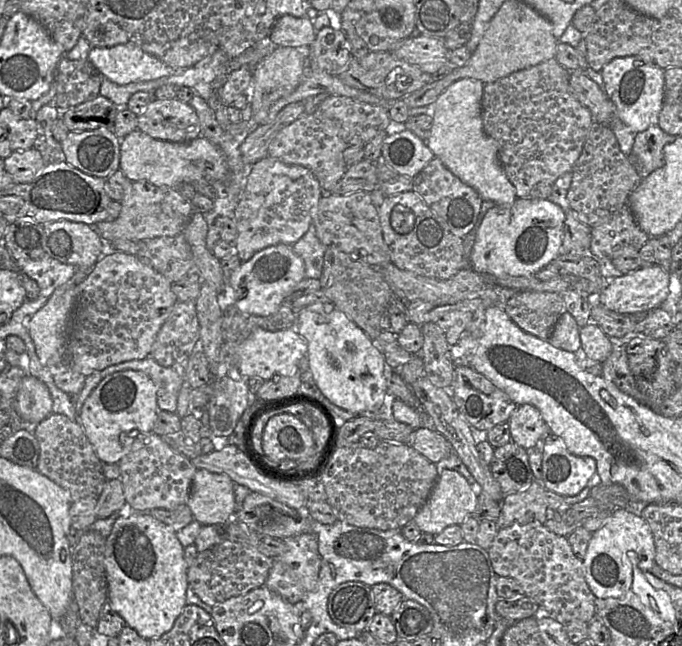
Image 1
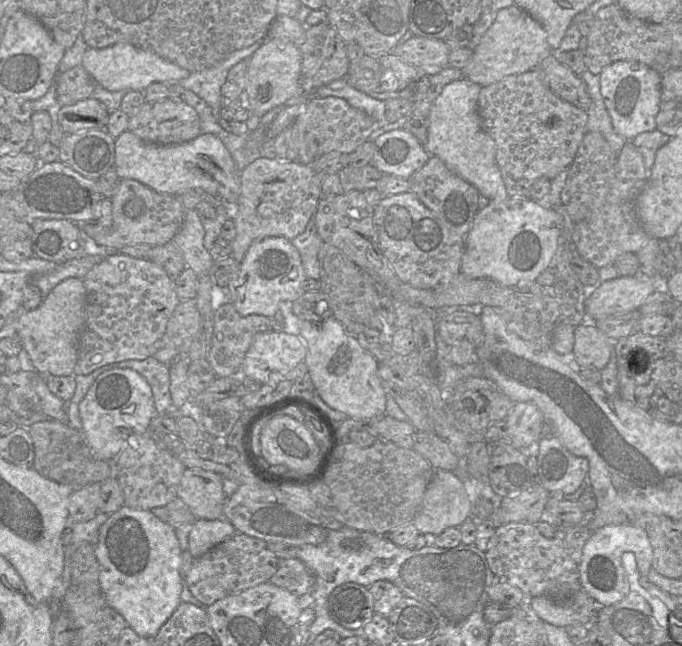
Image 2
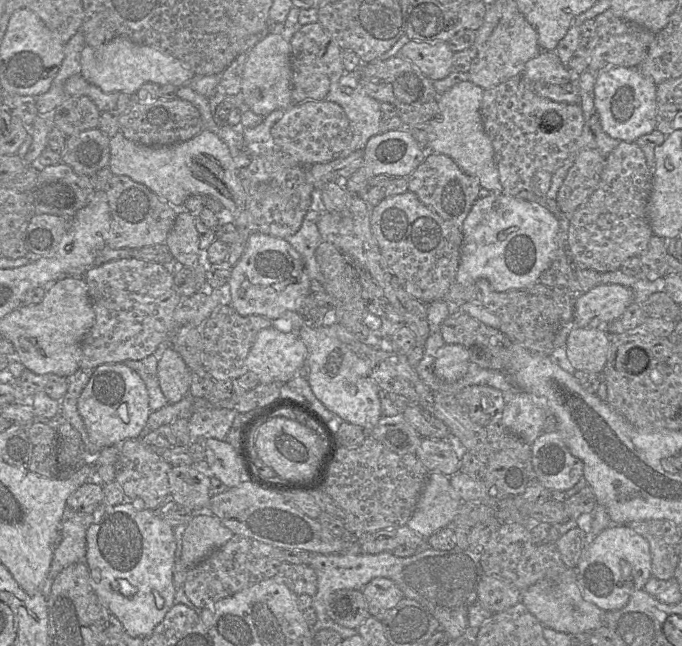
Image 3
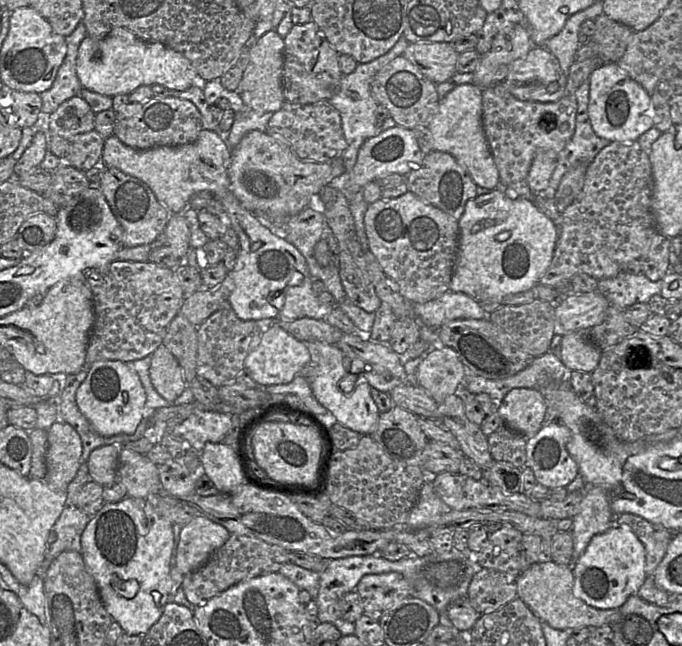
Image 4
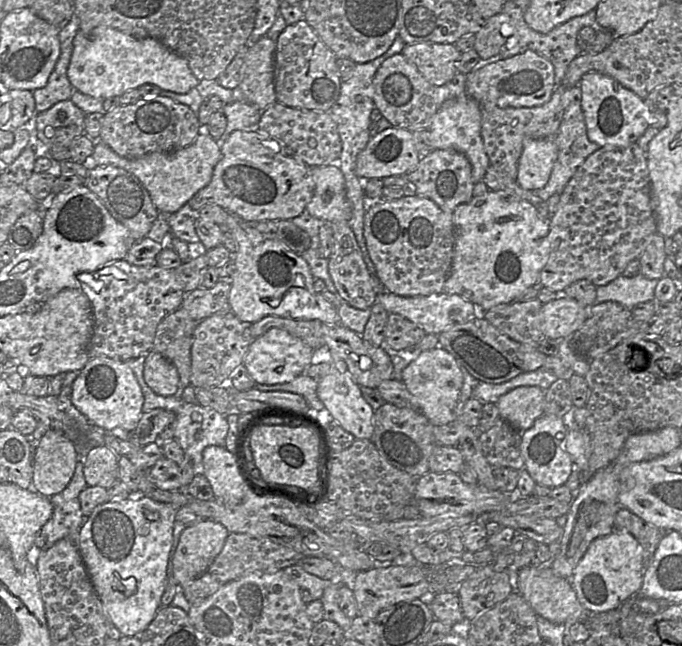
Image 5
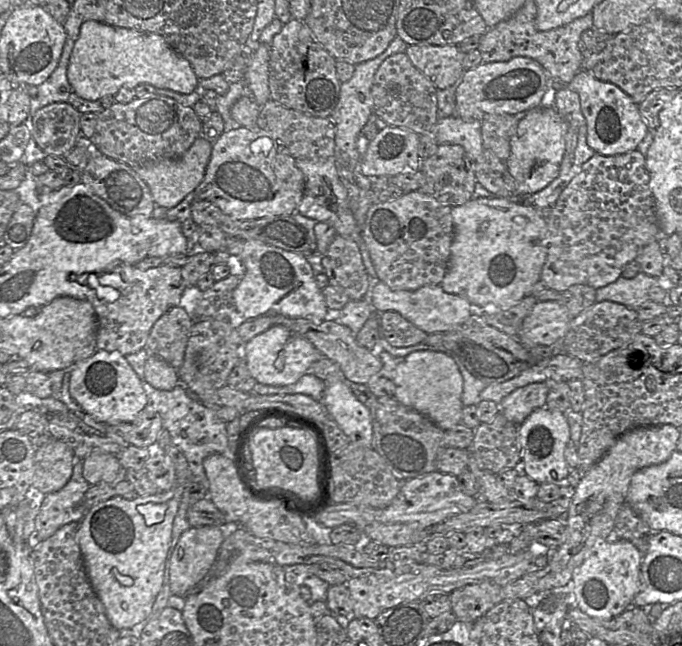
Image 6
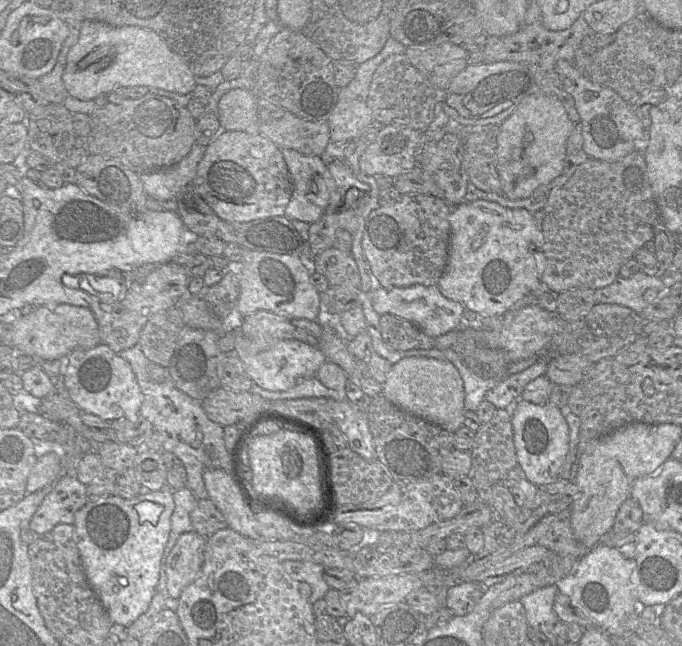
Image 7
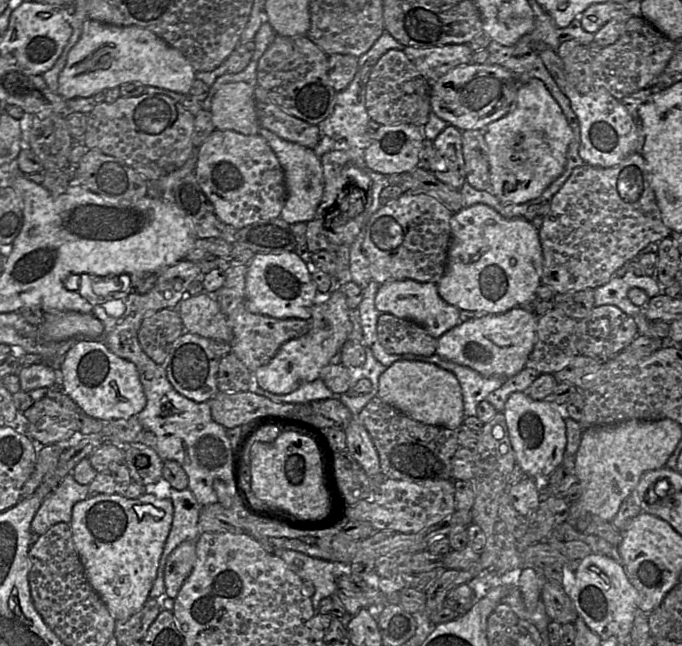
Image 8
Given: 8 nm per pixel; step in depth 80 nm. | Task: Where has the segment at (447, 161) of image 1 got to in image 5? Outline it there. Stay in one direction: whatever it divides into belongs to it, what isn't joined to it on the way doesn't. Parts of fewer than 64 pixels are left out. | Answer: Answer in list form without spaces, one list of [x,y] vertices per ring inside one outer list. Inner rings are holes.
[[[466,94],[449,99],[440,105],[429,127],[430,144],[434,149],[455,149],[467,157],[472,167],[472,178],[475,184],[483,180],[490,166],[481,136],[481,124],[481,104]]]

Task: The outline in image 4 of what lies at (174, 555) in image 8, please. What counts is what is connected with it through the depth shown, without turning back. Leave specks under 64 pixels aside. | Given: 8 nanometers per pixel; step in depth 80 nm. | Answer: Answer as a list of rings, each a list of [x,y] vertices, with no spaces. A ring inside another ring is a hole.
[[[203,515],[194,517],[180,532],[175,567],[183,575],[197,570],[229,537],[223,525]]]

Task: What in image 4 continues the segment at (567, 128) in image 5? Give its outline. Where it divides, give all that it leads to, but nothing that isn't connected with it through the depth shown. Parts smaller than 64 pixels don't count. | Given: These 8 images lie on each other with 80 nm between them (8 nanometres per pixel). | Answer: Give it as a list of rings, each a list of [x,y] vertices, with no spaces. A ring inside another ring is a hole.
[[[589,79],[576,90],[576,125],[571,139],[558,153],[557,165],[552,173],[548,187],[542,192],[548,199],[554,199],[562,177],[580,163],[590,163],[610,141],[599,137],[593,130],[589,114]]]

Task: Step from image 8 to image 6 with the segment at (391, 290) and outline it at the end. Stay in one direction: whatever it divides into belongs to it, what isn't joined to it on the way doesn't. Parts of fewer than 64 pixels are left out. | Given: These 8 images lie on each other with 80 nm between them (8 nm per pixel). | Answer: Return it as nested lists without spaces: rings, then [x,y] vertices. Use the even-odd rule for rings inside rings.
[[[380,281],[372,288],[371,304],[376,313],[395,311],[427,334],[449,332],[462,325],[472,314],[472,306],[466,299],[445,292],[440,285],[394,290]]]

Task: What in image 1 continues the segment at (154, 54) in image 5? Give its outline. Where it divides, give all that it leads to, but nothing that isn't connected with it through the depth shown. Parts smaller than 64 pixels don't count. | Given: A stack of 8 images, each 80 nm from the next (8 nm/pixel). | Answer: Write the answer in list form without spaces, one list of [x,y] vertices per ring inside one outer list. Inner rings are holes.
[[[135,44],[91,48],[87,60],[103,77],[119,85],[155,80],[179,71],[144,52]]]

